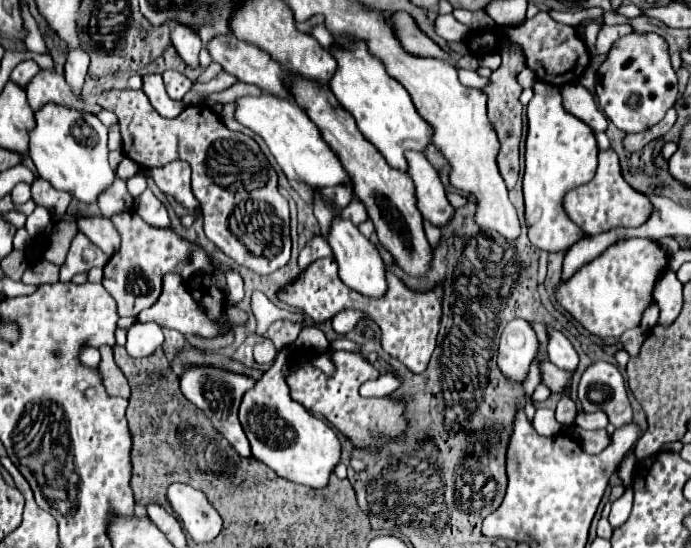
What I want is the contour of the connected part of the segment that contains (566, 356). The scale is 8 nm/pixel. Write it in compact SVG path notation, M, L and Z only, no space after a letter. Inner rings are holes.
M545 326L545 328L547 328L547 334L549 334L549 344L547 344L549 360L555 366L573 372L579 364L579 356L575 352L575 348L571 346L571 342L559 330L555 330L553 326Z

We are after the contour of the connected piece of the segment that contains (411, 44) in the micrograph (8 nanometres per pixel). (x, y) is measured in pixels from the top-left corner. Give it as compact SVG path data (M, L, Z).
M397 12L391 18L395 30L397 30L397 38L401 42L401 46L405 46L405 50L409 50L411 54L423 54L429 58L441 58L441 60L451 60L453 56L449 52L443 52L433 40L429 40L413 22L413 18L405 12Z

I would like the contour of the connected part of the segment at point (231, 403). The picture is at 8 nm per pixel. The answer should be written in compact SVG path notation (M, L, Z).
M187 368L183 378L181 378L181 392L185 394L185 398L189 402L193 402L195 406L199 406L213 422L213 426L217 428L217 432L221 432L229 444L237 450L239 456L243 458L251 458L251 448L249 448L249 440L237 420L237 410L241 404L243 394L255 384L255 380L247 378L247 376L237 376L219 368Z

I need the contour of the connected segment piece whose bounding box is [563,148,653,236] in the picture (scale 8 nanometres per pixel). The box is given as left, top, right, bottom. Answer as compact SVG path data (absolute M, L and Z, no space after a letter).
M611 148L599 152L599 168L597 168L595 178L587 184L581 184L569 190L563 196L563 208L565 208L565 214L589 236L607 232L617 226L637 228L651 216L651 210L653 210L649 198L633 192L633 188L621 178L619 160L617 160L615 150Z

